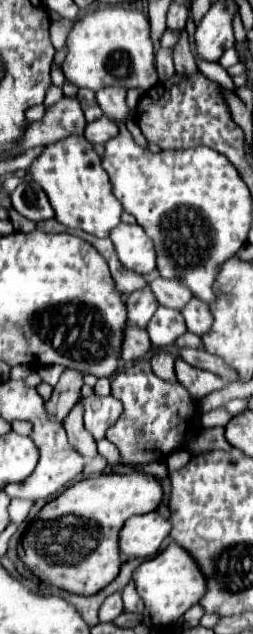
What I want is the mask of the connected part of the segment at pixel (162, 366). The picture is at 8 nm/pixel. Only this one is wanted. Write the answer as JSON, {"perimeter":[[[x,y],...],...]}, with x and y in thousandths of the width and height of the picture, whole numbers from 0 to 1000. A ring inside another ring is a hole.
{"perimeter":[[[617,552],[593,565],[601,571],[601,584],[617,587],[617,593],[664,599],[664,603],[696,603],[696,593],[688,593],[688,568],[696,562],[680,555],[648,555],[648,552]]]}

